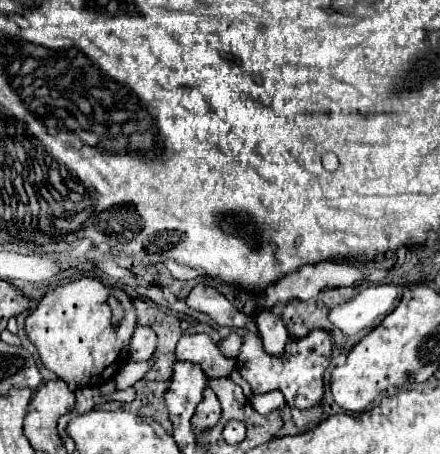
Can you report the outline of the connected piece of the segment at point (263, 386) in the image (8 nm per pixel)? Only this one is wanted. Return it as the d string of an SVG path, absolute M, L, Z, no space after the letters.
M313 329L305 337L291 339L283 355L269 355L263 349L261 337L257 333L245 333L243 345L237 355L237 369L241 377L251 385L253 393L281 391L289 407L295 409L313 409L323 401L323 375L329 367L333 351L333 335L325 329Z

